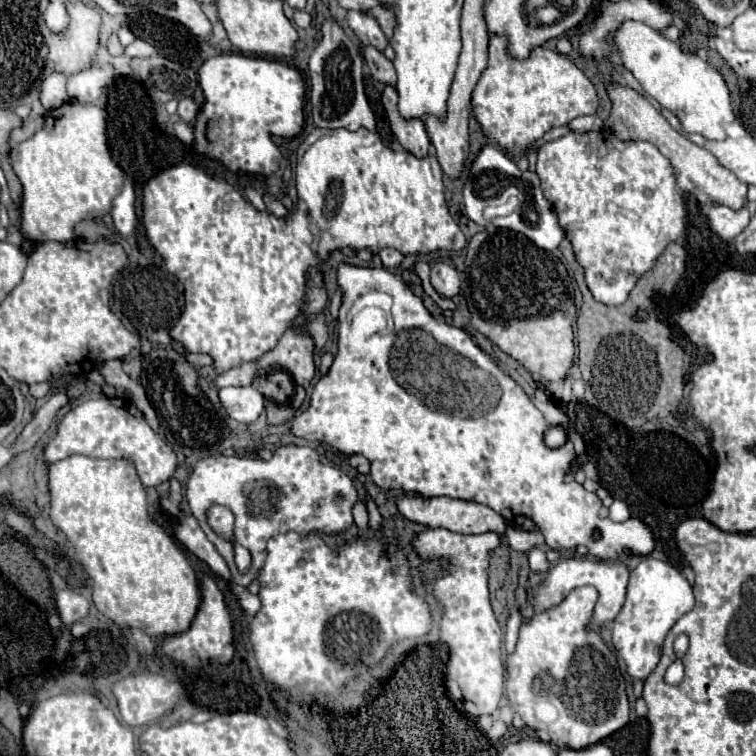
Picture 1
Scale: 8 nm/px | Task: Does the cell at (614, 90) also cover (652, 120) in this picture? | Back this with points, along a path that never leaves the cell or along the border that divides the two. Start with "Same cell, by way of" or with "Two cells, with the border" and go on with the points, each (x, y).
Same cell, by way of (633, 105)

